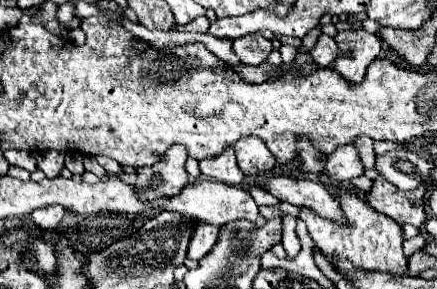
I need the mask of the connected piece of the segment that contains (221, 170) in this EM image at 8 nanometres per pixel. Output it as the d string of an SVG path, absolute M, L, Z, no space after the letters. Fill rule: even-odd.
M227 145L219 155L199 161L199 167L203 175L215 181L223 181L229 185L241 185L245 181L245 175L237 165L237 157L231 145Z

